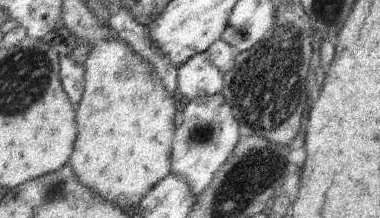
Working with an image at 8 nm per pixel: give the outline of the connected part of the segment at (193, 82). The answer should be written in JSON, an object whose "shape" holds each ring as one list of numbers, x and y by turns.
{"shape":[[202,52,179,67,179,91,189,100,222,93,224,75,211,60,208,52]]}

